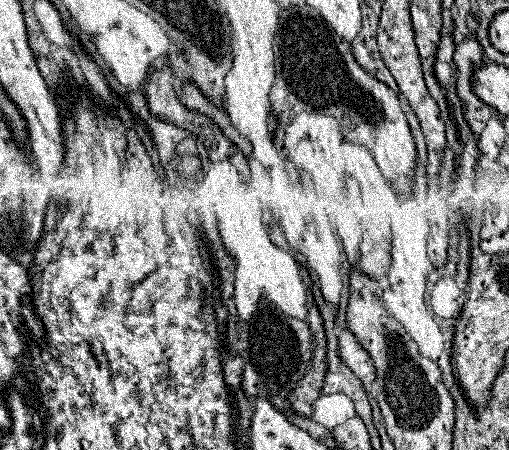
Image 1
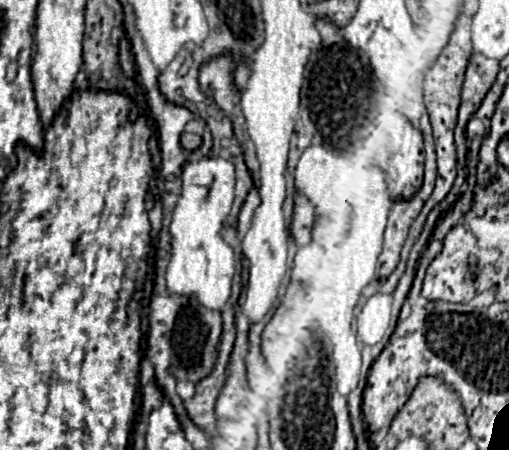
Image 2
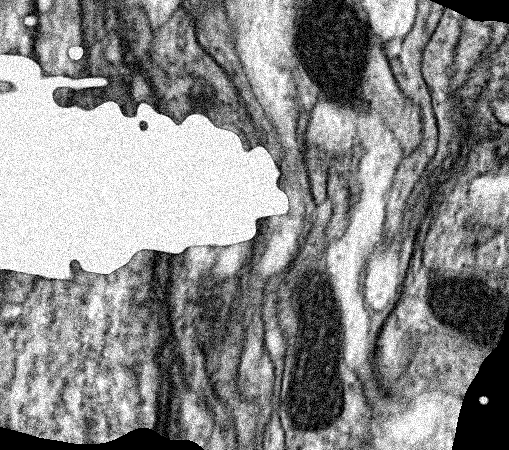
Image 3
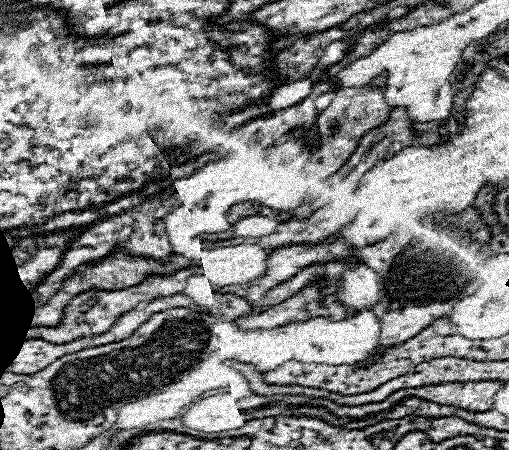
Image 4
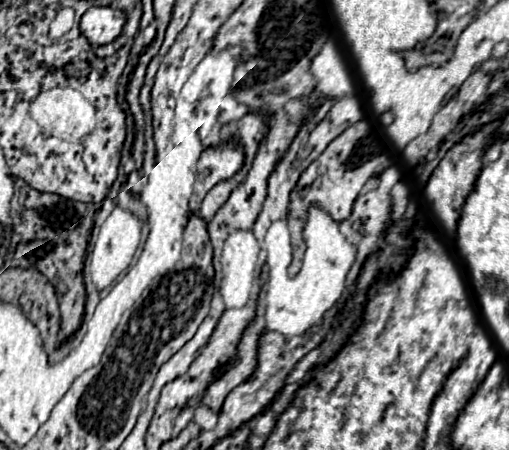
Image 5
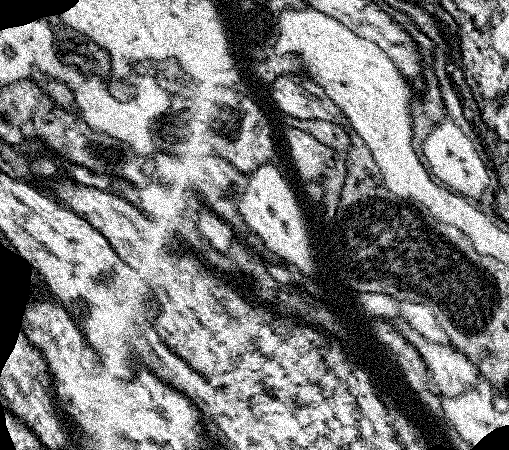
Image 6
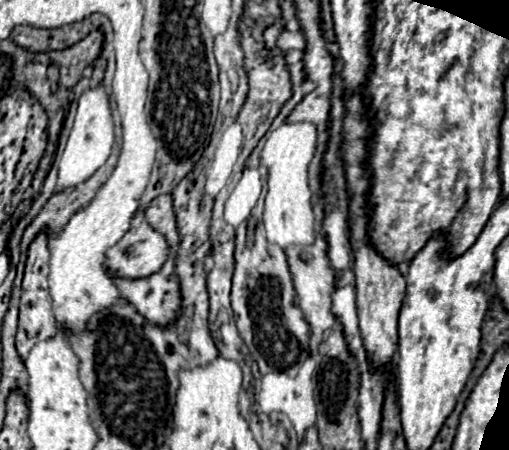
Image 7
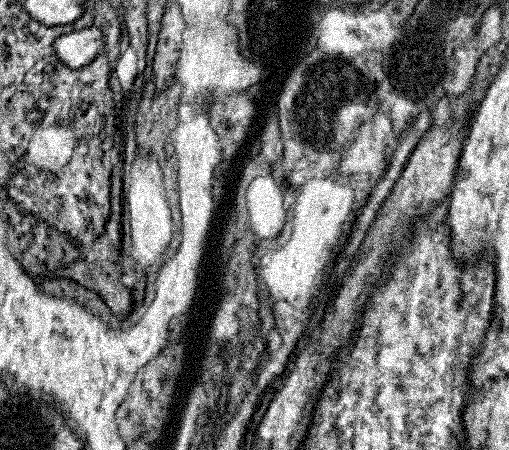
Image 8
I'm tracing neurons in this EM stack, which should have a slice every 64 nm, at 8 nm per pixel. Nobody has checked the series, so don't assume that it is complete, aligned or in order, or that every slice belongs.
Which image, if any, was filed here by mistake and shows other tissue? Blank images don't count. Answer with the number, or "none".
none

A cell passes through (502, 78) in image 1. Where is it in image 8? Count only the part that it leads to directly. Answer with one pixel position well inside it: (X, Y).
(78, 48)

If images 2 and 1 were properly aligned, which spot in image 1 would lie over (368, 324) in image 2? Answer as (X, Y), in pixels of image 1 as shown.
(441, 298)

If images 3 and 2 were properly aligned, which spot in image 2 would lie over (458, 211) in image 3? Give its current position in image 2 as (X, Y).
(457, 249)

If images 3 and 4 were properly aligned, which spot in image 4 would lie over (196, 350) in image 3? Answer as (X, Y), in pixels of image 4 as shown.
(108, 244)

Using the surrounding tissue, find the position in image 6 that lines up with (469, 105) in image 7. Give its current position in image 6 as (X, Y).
(238, 407)

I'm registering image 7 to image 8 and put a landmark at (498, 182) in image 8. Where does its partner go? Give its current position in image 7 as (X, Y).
(439, 302)

